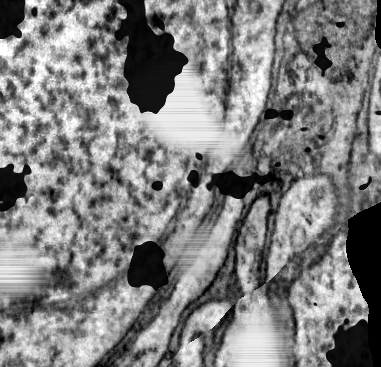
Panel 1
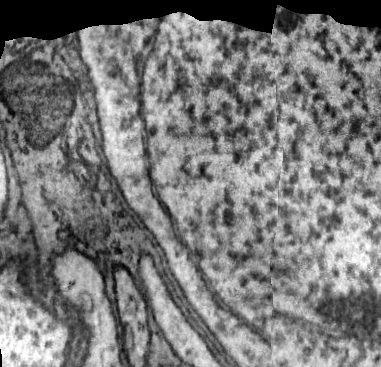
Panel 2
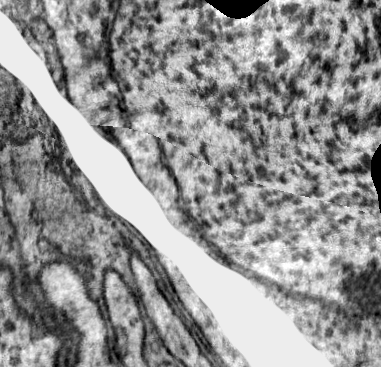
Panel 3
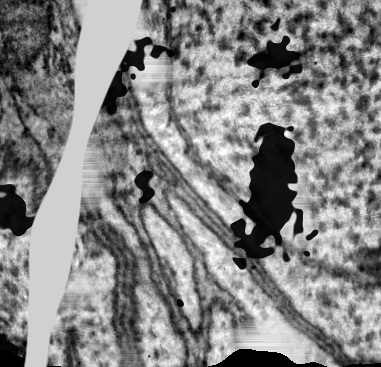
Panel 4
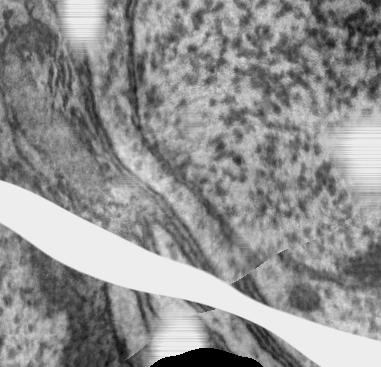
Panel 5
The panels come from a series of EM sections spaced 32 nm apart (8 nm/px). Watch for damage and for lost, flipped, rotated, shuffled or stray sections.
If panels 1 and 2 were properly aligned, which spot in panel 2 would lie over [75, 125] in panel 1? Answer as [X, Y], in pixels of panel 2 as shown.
[302, 152]

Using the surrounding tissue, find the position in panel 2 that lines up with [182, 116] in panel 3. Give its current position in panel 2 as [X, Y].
[205, 164]

